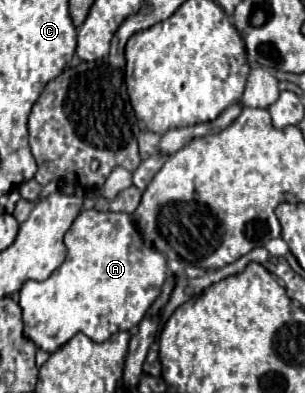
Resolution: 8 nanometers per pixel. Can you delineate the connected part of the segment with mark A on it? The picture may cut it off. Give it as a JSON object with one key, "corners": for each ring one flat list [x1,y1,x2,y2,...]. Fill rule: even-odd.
{"corners":[[83,211,65,235,67,257,59,269,51,273,45,281,27,281,19,291,19,307,23,309,23,335,35,343,37,349,55,353,73,335,85,333,95,343,107,341,117,331,129,331,139,325,147,315,149,305,157,299,161,285,167,275,167,259,155,247,143,241,131,215,127,213,103,213,103,211]]}

